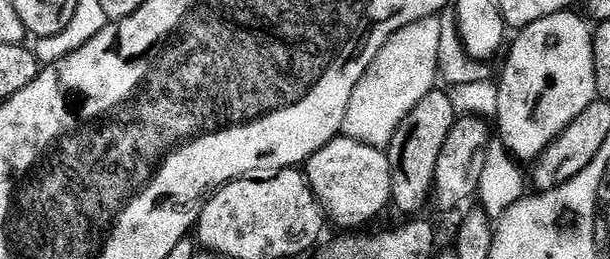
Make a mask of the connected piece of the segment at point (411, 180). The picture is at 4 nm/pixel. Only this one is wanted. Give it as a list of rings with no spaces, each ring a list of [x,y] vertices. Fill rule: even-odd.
[[[432,89],[428,95],[421,97],[421,101],[417,101],[389,144],[391,203],[407,215],[421,210],[426,205],[427,198],[432,198],[437,157],[441,157],[445,137],[449,137],[457,118],[448,92],[439,90]]]

